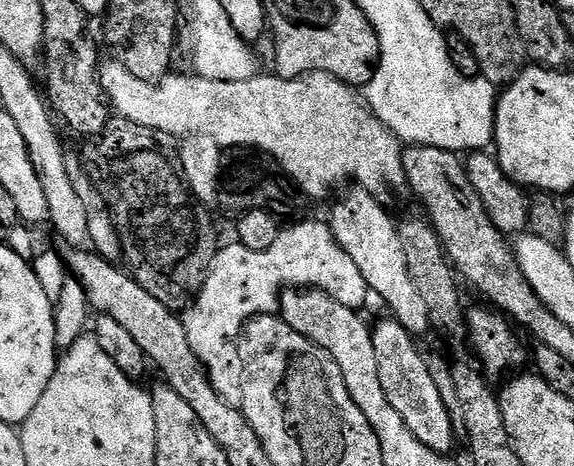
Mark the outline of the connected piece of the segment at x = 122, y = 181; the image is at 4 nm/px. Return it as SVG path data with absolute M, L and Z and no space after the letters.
M115 116L107 121L100 133L94 134L83 145L86 146L80 152L82 170L110 211L110 218L114 220L118 237L122 241L122 257L130 276L136 283L140 283L140 287L144 287L144 291L148 291L148 295L160 299L160 303L172 310L178 311L189 305L206 282L216 244L214 245L214 225L210 222L209 215L202 213L198 217L197 211L190 206L192 196L180 176L179 142L169 133Z

